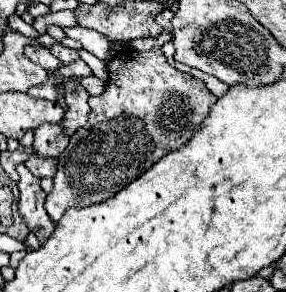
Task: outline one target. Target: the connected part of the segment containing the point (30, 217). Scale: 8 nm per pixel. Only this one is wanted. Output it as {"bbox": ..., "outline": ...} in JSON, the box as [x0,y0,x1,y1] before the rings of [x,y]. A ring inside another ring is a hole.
{"bbox":[17,164,55,242],"outline":[[[23,164],[17,166],[17,172],[21,176],[19,180],[19,214],[23,216],[23,222],[27,228],[37,236],[39,242],[45,242],[49,234],[55,230],[55,222],[49,218],[45,210],[45,198],[47,194],[41,190],[39,180],[27,172]]]}

